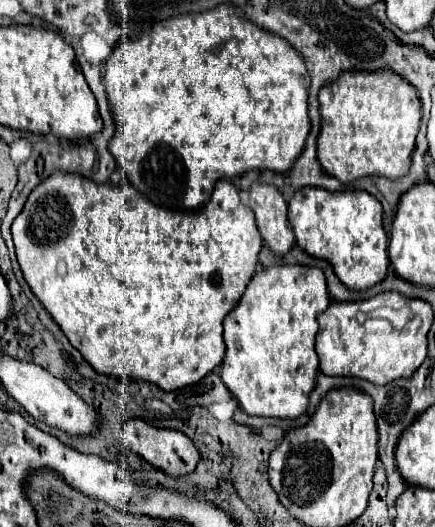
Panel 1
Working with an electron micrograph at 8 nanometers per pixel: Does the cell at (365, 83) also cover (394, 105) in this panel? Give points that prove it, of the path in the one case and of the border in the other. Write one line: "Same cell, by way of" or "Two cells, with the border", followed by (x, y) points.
Same cell, by way of (393, 99)

